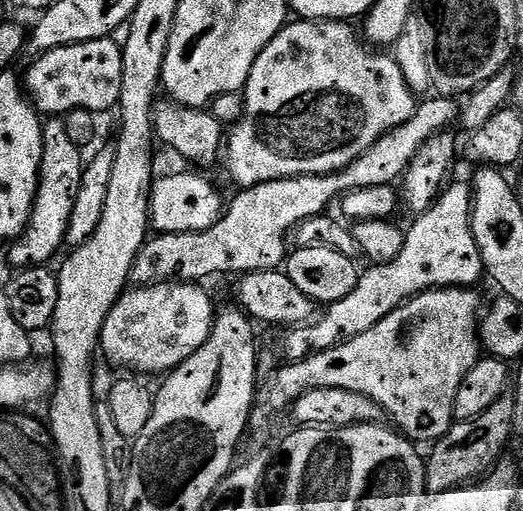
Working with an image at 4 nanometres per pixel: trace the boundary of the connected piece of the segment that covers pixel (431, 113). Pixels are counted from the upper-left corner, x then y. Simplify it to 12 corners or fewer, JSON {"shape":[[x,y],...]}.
{"shape":[[430,95],[338,173],[238,191],[208,231],[154,235],[135,286],[278,269],[309,217],[394,185],[460,117]]}

